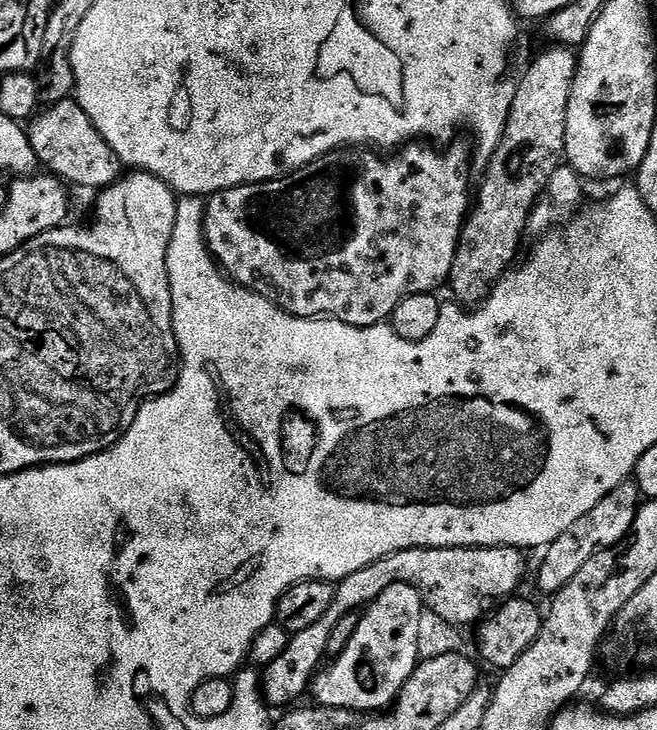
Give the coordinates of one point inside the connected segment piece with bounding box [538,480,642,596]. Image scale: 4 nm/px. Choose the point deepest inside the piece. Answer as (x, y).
(611, 520)

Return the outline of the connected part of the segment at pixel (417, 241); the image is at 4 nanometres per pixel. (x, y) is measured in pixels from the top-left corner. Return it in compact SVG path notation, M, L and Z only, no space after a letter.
M408 142L403 145L389 160L383 160L381 153L376 150L337 150L328 153L320 160L315 160L313 164L308 164L304 168L299 168L290 176L282 176L278 180L268 180L264 184L244 184L241 188L230 188L226 192L221 192L209 199L206 204L206 215L204 217L204 238L208 242L208 251L212 254L212 259L220 265L221 269L226 273L229 280L240 285L241 288L251 288L253 292L260 296L266 297L271 304L276 304L283 310L289 312L291 316L297 316L303 320L337 320L343 324L349 324L355 328L369 328L375 324L383 324L391 317L393 310L402 303L407 296L414 294L422 294L423 292L435 293L436 288L440 288L449 283L452 275L452 267L456 261L456 252L459 251L464 234L464 225L470 215L470 196L468 200L468 187L471 186L472 180L468 177L468 152L462 145L452 142L447 145L445 152L439 152L439 147L433 146L428 142Z

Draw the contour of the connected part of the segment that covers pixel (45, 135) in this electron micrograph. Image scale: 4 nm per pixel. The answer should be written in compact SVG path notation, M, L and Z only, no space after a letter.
M69 98L56 105L45 107L27 125L28 141L34 150L37 161L44 164L51 175L67 182L77 184L80 188L96 188L103 190L116 183L122 176L122 165L114 150L98 134L94 122L82 110L75 99Z

